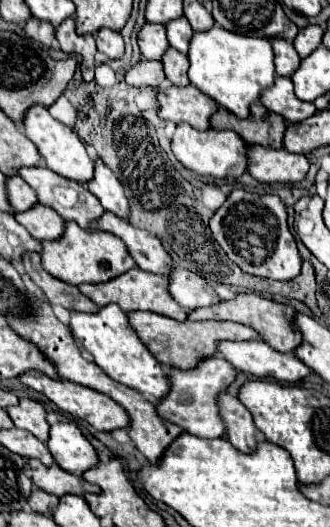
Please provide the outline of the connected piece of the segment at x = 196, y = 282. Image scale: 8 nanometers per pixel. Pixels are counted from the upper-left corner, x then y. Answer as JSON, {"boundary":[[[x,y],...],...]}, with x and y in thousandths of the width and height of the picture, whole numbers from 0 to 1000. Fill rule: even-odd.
{"boundary":[[[524,507],[524,518],[512,522],[512,552],[561,590],[670,575],[670,564],[627,541],[615,526],[542,507]]]}

